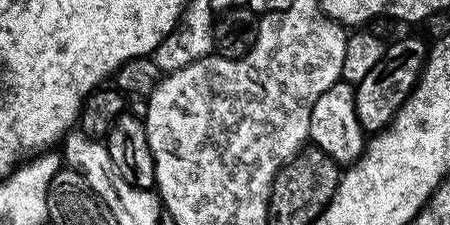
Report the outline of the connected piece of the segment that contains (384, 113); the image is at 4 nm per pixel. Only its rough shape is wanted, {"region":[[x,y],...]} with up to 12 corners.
{"region":[[420,37],[391,42],[354,86],[358,123],[380,133],[428,62]]}

